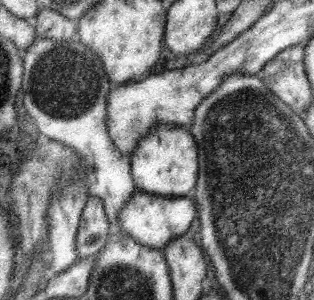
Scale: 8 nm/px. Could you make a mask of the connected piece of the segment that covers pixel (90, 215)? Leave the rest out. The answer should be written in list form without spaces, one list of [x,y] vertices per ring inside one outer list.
[[[89,196],[76,235],[75,249],[78,259],[94,256],[101,251],[110,234],[110,221],[102,200]]]

